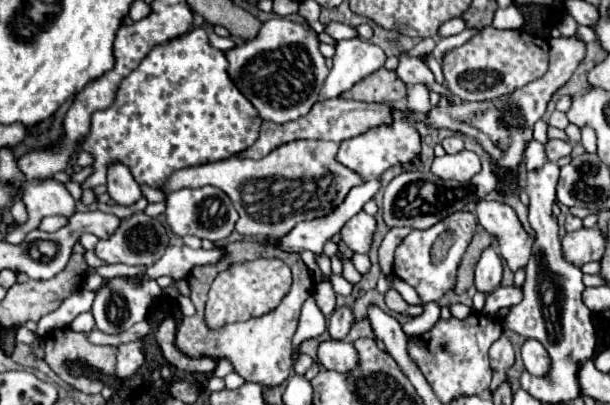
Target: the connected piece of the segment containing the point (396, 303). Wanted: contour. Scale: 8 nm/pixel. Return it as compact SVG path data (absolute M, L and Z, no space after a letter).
M389 290L389 292L385 294L385 302L387 302L387 306L389 306L391 310L401 312L401 314L419 316L419 314L423 312L423 306L409 306L409 304L401 298L401 294L399 294L397 290Z

